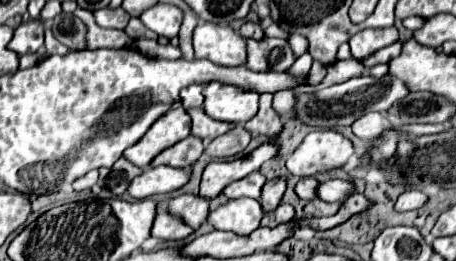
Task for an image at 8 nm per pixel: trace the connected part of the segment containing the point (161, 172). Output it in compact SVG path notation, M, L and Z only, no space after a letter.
M158 166L158 168L148 168L144 170L140 176L136 176L130 186L128 186L128 194L136 200L154 196L154 194L164 194L164 192L172 192L182 188L190 178L190 170L180 170L180 168L166 168L166 166Z

